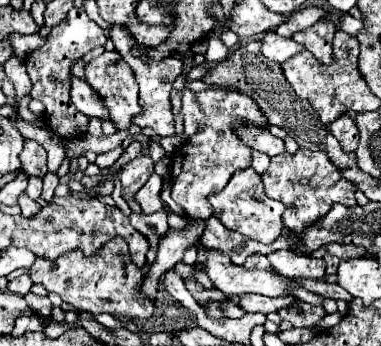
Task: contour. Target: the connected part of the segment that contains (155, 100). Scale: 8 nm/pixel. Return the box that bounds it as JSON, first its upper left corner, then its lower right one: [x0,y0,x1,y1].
[108,24,182,136]

